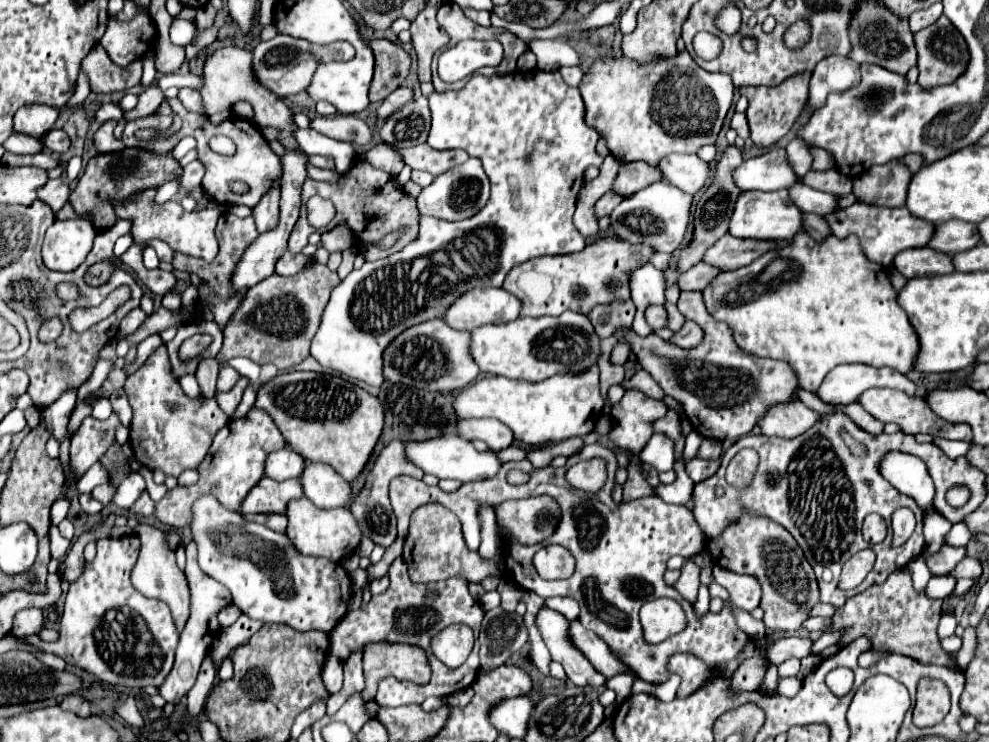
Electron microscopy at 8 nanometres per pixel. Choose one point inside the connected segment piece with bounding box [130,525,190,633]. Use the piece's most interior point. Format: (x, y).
(156, 575)

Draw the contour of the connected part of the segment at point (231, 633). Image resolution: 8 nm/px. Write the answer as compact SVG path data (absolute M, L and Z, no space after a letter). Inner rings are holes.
M240 615L234 625L220 629L218 637L212 643L212 657L216 661L216 667L220 667L220 661L224 657L228 657L236 647L244 645L260 627L262 627L262 623L254 623L246 615Z

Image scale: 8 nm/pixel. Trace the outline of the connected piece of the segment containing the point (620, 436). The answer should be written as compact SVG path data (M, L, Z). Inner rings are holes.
M628 389L612 407L614 431L610 433L610 439L636 455L652 437L652 421L664 417L666 411L668 407L664 401L650 399L638 389Z

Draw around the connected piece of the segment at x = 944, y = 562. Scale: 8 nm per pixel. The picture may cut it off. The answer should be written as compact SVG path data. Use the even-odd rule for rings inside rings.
M946 545L940 553L926 555L924 559L926 559L926 565L928 565L930 573L940 577L940 575L948 575L956 567L956 563L960 559L964 559L964 557L966 557L966 547L950 547L950 545Z

